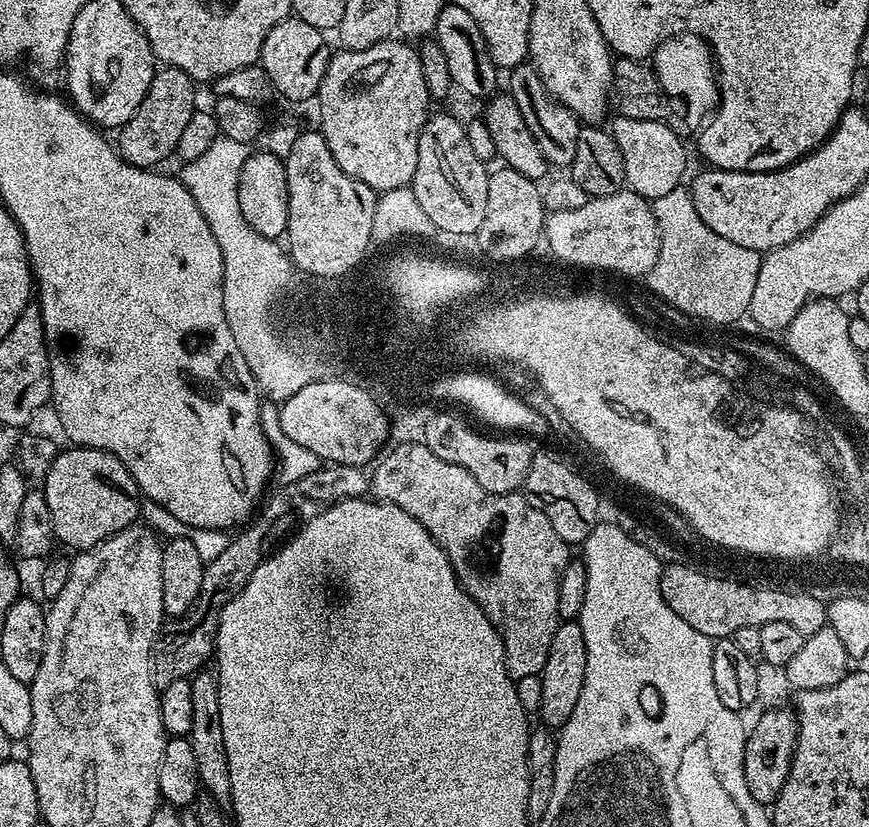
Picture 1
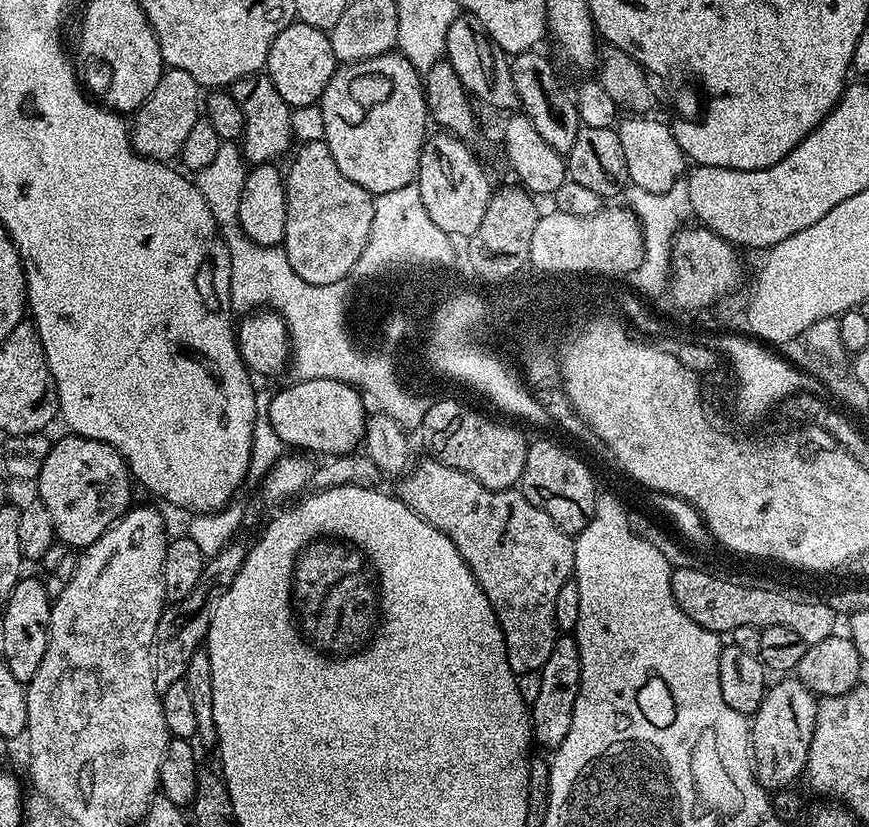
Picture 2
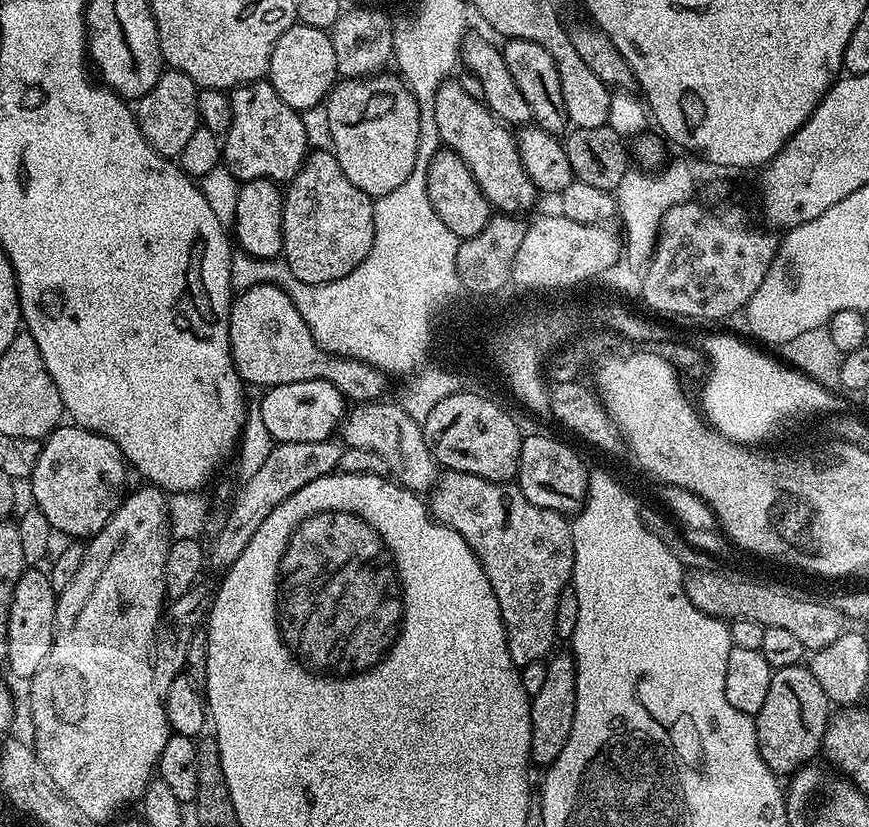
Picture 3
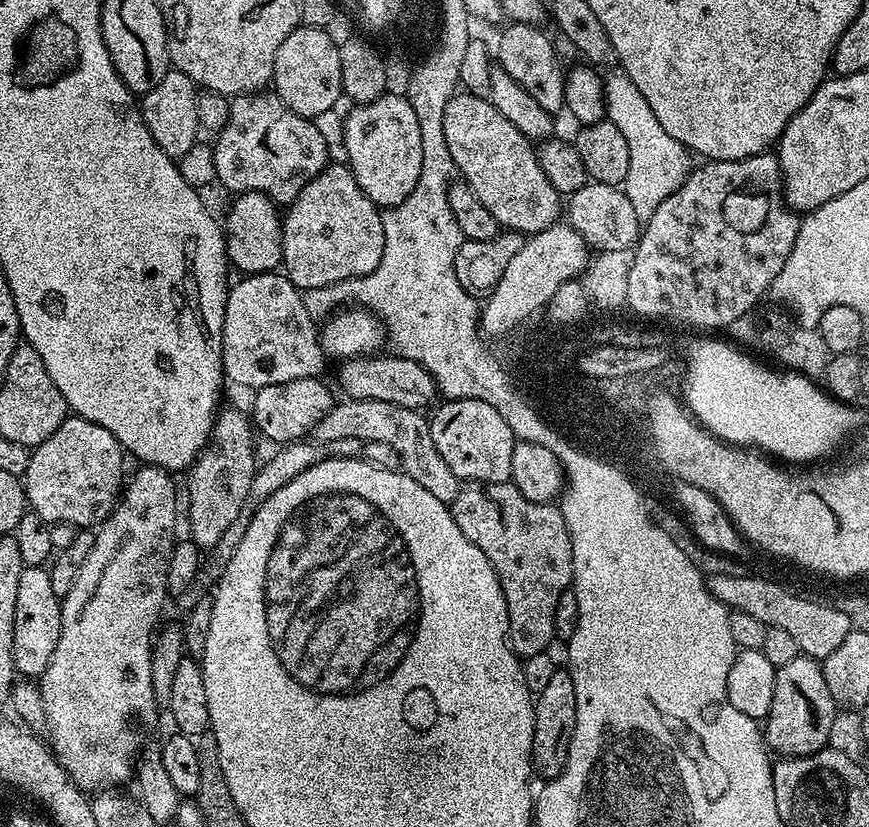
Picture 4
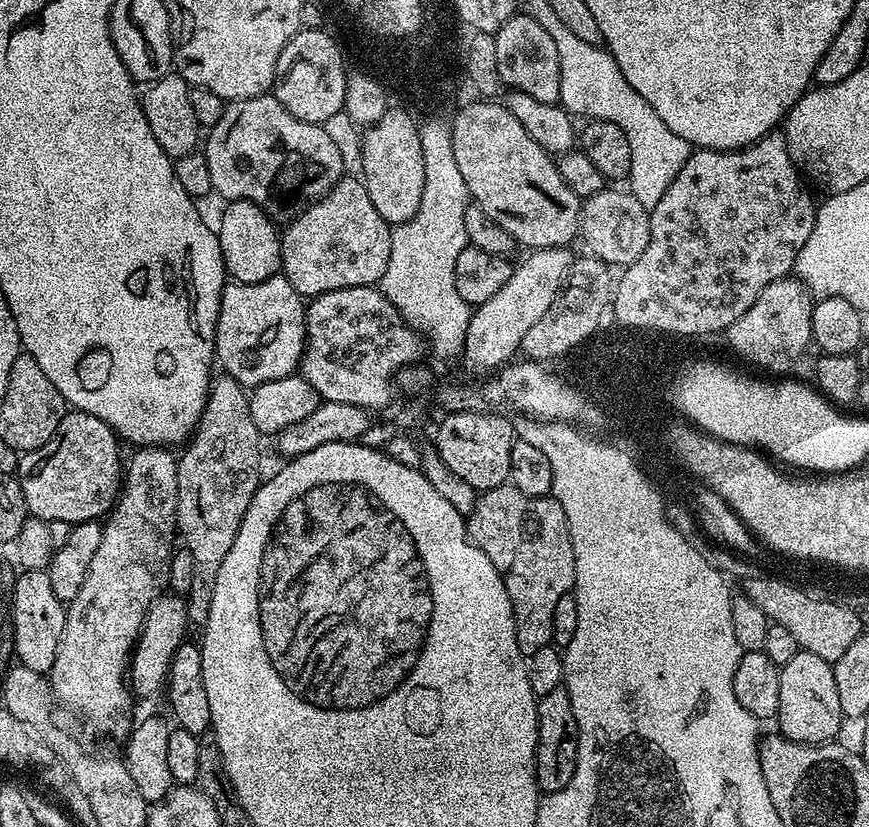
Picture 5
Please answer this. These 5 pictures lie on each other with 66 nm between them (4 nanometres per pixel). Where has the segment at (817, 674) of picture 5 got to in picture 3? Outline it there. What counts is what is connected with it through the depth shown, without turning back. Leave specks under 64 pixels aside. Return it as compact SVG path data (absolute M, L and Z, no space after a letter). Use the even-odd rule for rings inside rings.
M798 663L773 671L766 702L754 719L762 762L766 762L766 766L770 766L777 777L787 777L805 764L813 763L821 755L830 719L828 708L830 701L822 686L818 686L811 667Z

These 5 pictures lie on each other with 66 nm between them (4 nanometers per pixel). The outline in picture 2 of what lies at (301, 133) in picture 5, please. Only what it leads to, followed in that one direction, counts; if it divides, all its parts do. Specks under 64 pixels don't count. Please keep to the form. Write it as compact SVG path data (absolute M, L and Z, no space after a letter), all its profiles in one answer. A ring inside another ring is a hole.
M257 74L238 78L230 85L234 102L238 102L240 113L244 119L244 135L242 137L243 159L249 165L271 164L279 161L279 156L291 149L292 144L292 116L293 109L274 90L274 82L266 74Z

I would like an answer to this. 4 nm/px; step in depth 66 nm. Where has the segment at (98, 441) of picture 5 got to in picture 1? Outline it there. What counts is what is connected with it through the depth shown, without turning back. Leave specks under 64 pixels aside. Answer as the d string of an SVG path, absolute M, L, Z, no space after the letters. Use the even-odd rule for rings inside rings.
M68 446L68 449L57 451L50 470L44 475L42 491L46 498L46 506L50 506L50 518L54 522L54 534L59 543L64 543L71 550L83 550L98 546L114 534L132 527L141 519L140 500L142 493L130 470L114 454L103 452L97 448Z

